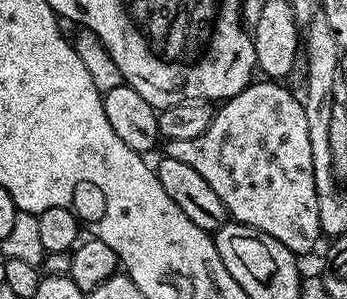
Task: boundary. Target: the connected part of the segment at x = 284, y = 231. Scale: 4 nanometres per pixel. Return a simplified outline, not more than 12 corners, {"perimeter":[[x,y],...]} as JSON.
{"perimeter":[[225,99],[186,161],[229,216],[297,257],[322,239],[304,104]]}

